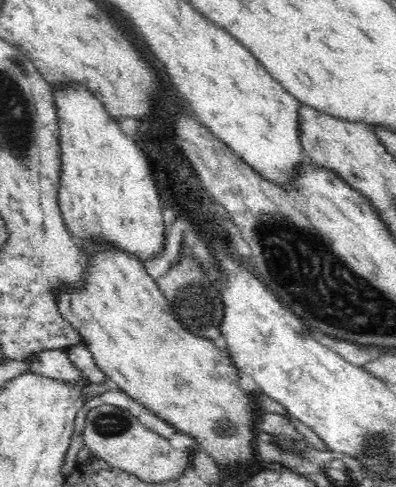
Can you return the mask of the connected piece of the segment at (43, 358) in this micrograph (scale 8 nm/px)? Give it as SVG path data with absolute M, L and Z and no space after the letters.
M48 350L36 352L25 361L32 373L66 381L70 385L90 384L88 378L70 361L69 354L65 350Z

